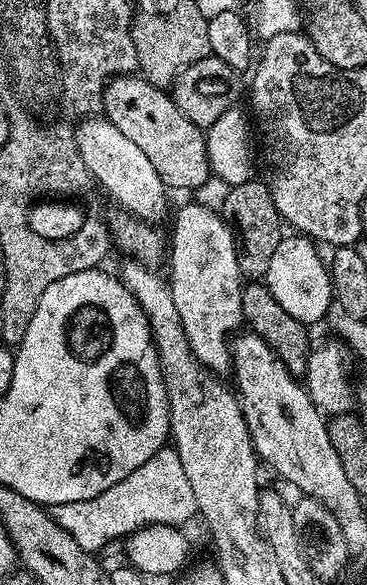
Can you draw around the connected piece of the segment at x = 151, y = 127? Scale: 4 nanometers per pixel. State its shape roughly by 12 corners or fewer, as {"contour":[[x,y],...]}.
{"contour":[[119,74],[105,117],[171,191],[212,171],[203,127],[167,91]]}

